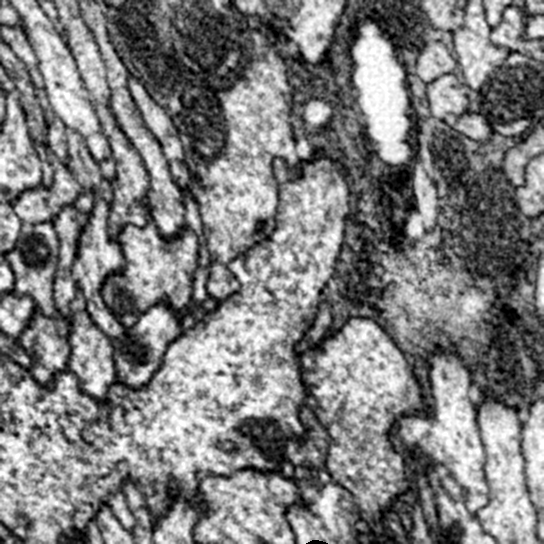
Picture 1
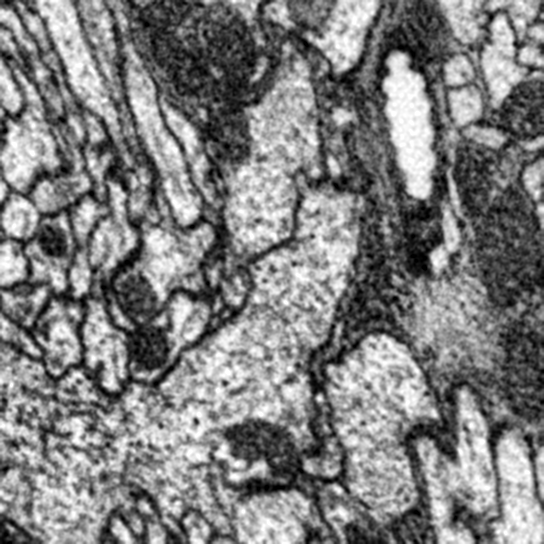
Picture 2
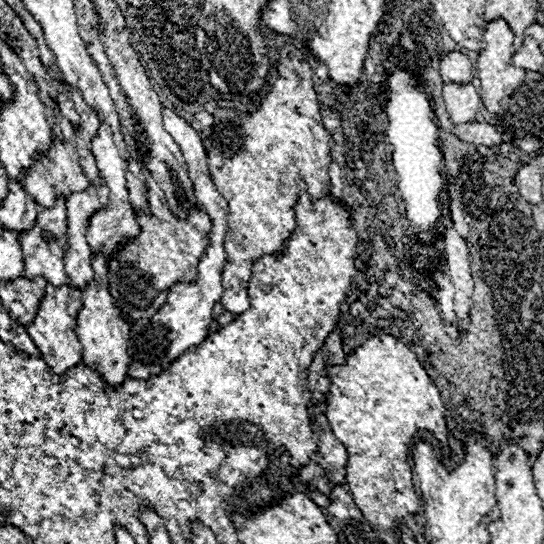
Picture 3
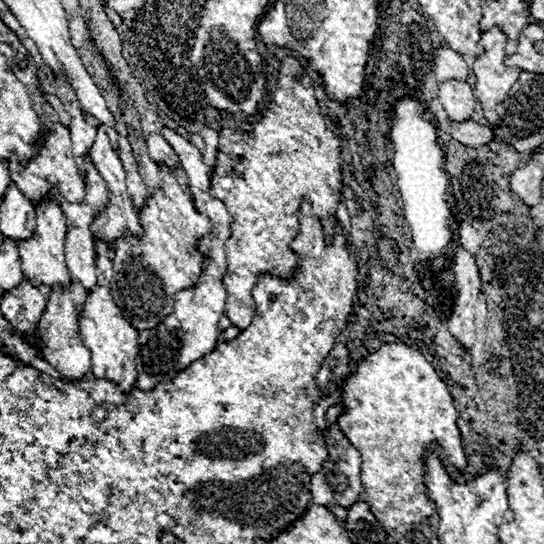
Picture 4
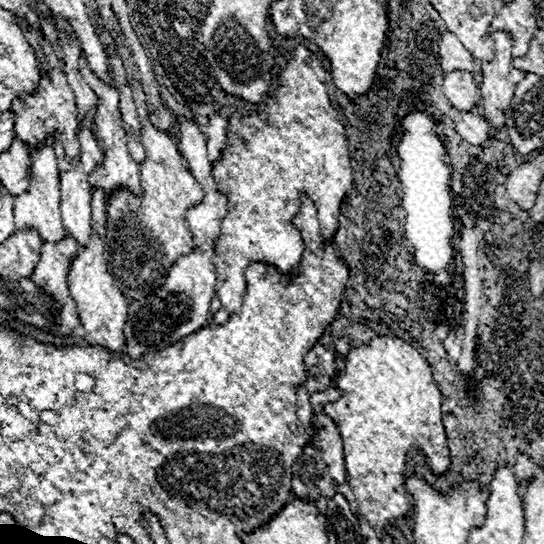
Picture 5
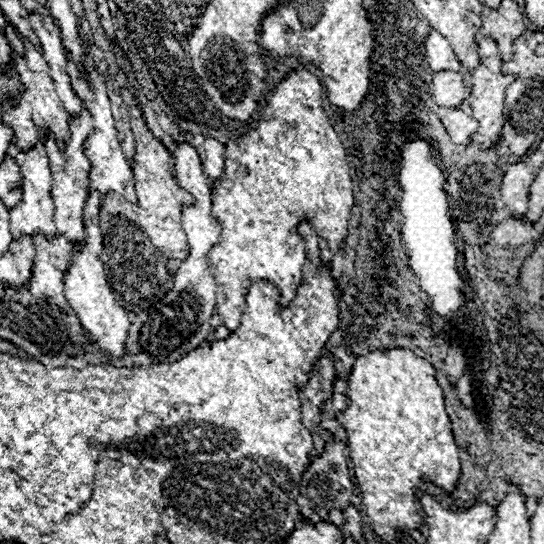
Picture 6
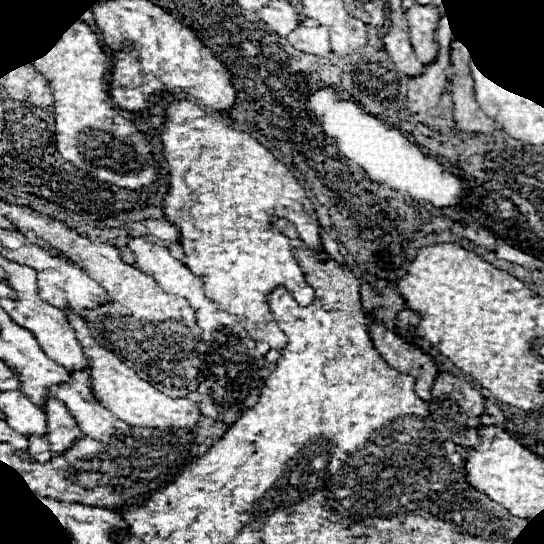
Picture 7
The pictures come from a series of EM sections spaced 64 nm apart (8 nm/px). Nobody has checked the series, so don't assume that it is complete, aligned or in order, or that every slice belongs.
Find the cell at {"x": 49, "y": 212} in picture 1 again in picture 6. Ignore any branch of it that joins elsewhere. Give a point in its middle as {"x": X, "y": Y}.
{"x": 39, "y": 109}

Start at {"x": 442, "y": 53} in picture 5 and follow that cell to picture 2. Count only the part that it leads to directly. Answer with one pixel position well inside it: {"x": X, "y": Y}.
{"x": 459, "y": 70}

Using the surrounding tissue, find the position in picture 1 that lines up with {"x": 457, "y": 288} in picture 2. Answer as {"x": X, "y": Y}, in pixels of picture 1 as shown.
{"x": 439, "y": 276}

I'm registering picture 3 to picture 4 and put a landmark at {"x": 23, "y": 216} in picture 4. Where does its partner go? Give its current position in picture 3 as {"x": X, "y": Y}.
{"x": 20, "y": 200}

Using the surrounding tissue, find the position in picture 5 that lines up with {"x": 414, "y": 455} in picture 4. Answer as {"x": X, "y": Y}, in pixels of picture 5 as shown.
{"x": 396, "y": 447}

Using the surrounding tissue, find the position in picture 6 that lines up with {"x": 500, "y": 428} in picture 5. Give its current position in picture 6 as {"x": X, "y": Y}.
{"x": 506, "y": 429}

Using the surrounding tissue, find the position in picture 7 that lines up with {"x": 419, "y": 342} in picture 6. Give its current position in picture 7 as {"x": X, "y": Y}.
{"x": 429, "y": 230}

